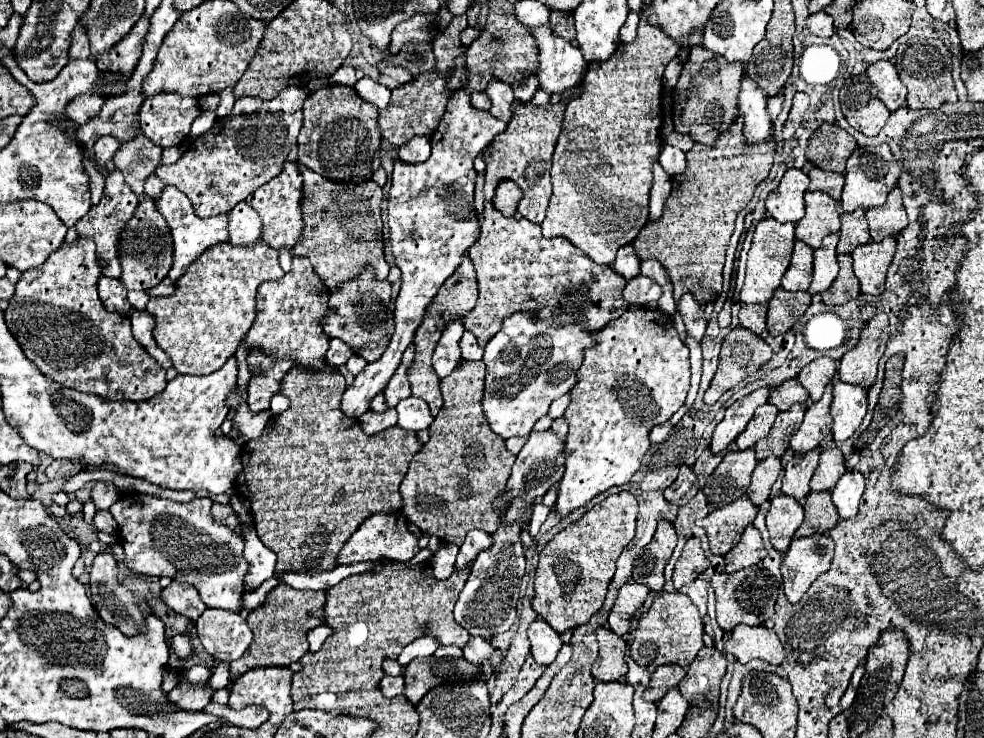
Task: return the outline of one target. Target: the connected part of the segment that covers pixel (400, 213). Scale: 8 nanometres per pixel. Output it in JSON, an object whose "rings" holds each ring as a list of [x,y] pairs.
{"rings":[[[458,90],[454,92],[452,100],[448,102],[442,120],[436,132],[432,134],[432,156],[422,162],[422,164],[406,164],[402,160],[394,160],[394,170],[392,170],[392,182],[388,190],[388,226],[390,226],[390,252],[394,258],[394,264],[402,270],[402,288],[396,298],[396,310],[394,310],[394,322],[396,330],[394,336],[382,354],[380,360],[368,364],[354,380],[352,386],[346,388],[342,396],[342,410],[350,418],[360,418],[368,408],[370,400],[384,390],[392,374],[396,372],[402,352],[412,344],[414,332],[422,322],[424,308],[430,304],[438,288],[444,284],[444,280],[456,270],[460,264],[462,256],[468,252],[470,244],[476,240],[480,234],[478,218],[474,214],[474,182],[476,182],[476,170],[474,170],[474,158],[494,140],[494,136],[502,134],[506,130],[506,122],[494,118],[488,110],[478,110],[470,104],[468,94]]]}

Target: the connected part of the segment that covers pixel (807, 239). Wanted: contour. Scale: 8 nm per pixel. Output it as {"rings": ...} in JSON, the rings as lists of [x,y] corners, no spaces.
{"rings":[[[806,192],[806,214],[796,222],[796,238],[816,250],[824,236],[840,230],[836,200],[824,192]]]}

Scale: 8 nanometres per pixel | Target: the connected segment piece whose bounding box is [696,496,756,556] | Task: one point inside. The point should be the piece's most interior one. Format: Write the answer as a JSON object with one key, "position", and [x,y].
{"position":[724,526]}

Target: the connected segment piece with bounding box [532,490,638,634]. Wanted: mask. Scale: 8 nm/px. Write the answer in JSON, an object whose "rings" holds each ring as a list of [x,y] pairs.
{"rings":[[[618,492],[590,508],[580,520],[560,530],[540,552],[536,568],[536,594],[532,610],[556,632],[566,632],[590,620],[604,602],[608,584],[616,570],[616,558],[634,538],[638,504],[632,492]]]}

